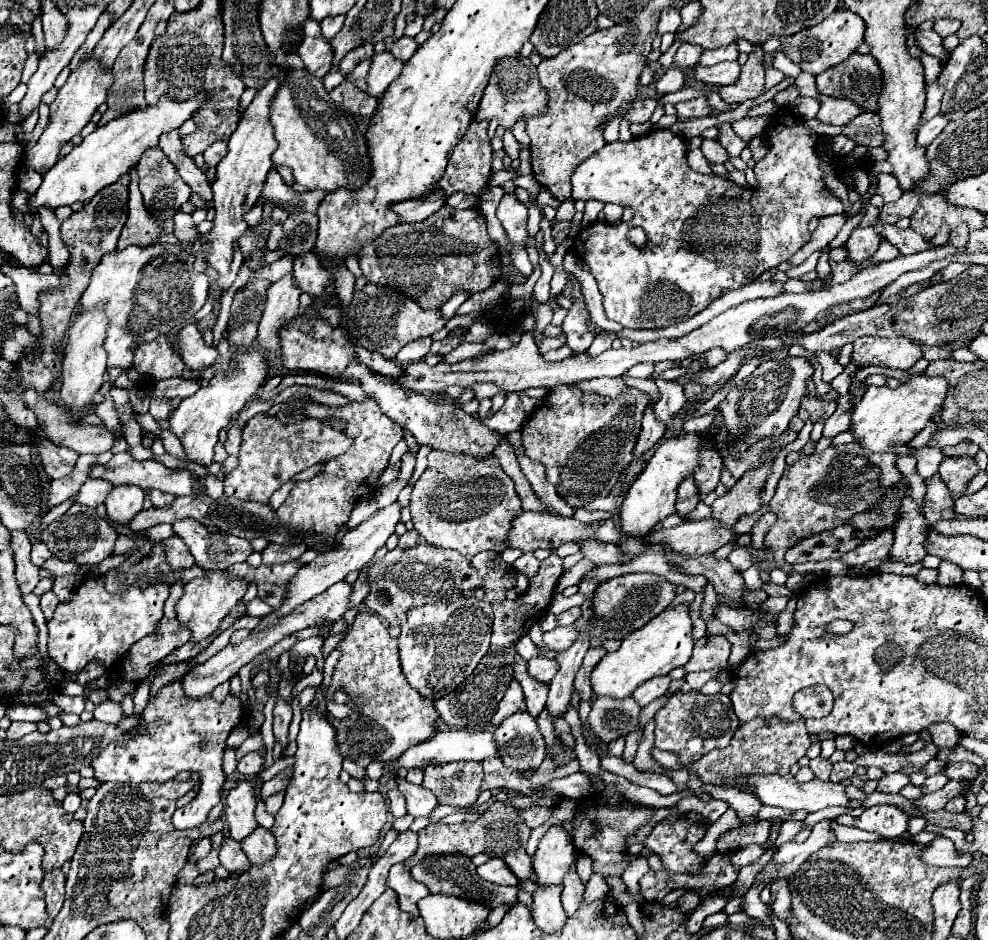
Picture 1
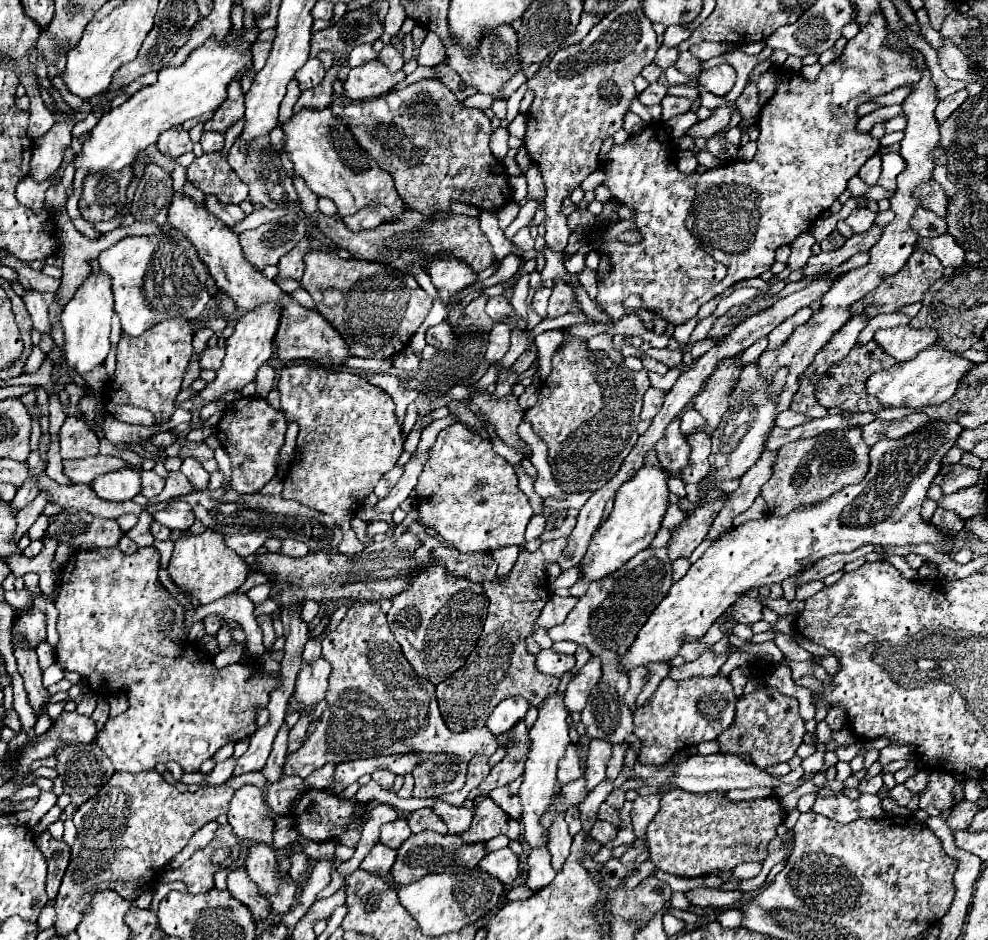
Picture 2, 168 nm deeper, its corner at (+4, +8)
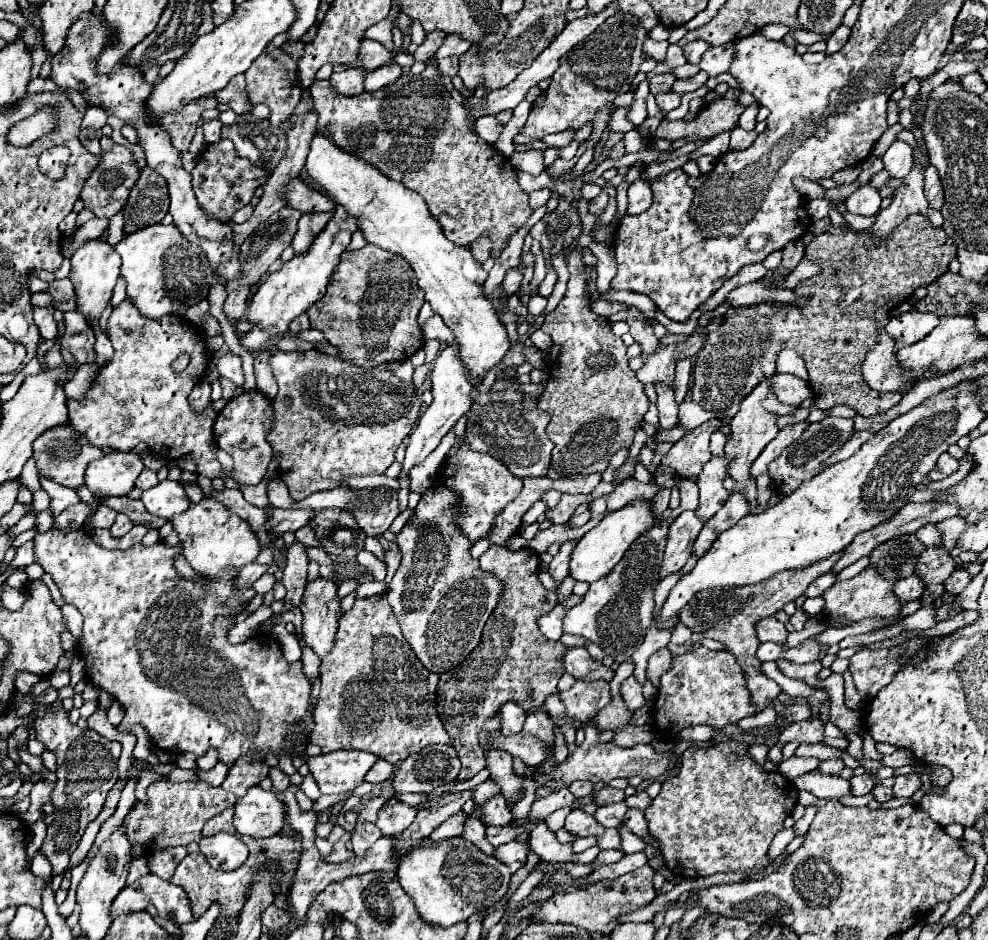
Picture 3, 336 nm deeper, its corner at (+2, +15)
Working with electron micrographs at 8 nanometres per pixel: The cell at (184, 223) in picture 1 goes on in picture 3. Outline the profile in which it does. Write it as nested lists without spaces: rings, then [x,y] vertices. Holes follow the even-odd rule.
[[[202,97],[200,101],[192,101],[192,105],[186,105],[180,113],[164,113],[164,117],[160,117],[162,127],[172,135],[172,145],[180,153],[188,151],[188,145],[198,127],[200,113],[204,109],[216,107],[216,103],[218,101],[214,97]]]

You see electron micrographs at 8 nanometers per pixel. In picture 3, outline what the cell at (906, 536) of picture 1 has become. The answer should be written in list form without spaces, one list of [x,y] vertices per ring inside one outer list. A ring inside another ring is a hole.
[[[916,575],[908,577],[908,579],[902,579],[897,581],[894,585],[893,592],[902,603],[917,600],[921,597],[925,588],[925,584],[921,579],[918,579]]]

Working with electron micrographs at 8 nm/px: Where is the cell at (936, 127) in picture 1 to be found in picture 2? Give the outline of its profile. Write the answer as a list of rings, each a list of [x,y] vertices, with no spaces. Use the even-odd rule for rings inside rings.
[[[960,90],[960,92],[950,94],[950,96],[946,96],[944,100],[940,100],[938,106],[936,106],[936,112],[934,112],[936,120],[938,120],[938,122],[944,122],[966,98],[968,98],[968,90]]]

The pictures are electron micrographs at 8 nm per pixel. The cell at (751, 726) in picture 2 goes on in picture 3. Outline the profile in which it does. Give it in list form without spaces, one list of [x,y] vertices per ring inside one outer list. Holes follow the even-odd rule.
[[[836,553],[824,561],[818,561],[816,565],[810,565],[808,569],[796,569],[796,573],[788,573],[788,571],[778,573],[776,577],[772,577],[772,581],[764,581],[760,585],[744,585],[740,589],[706,589],[704,593],[698,593],[696,597],[692,597],[692,601],[688,601],[688,605],[684,605],[684,609],[680,609],[680,617],[682,617],[684,625],[688,625],[696,633],[702,633],[704,637],[724,643],[730,649],[730,653],[736,655],[738,663],[744,669],[748,689],[752,691],[754,705],[760,711],[766,709],[768,703],[778,697],[780,687],[760,671],[762,663],[756,659],[756,649],[758,649],[758,637],[756,637],[756,629],[754,629],[756,621],[760,621],[764,617],[774,617],[778,611],[784,609],[786,603],[804,595],[806,587],[820,575],[828,573],[828,569],[832,569],[832,565],[838,559],[840,559],[840,553]]]

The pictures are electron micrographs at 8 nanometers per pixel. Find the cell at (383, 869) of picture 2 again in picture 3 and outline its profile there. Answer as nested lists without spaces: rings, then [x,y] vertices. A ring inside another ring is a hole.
[[[358,821],[354,825],[354,833],[352,833],[352,845],[354,845],[354,853],[360,855],[364,851],[368,851],[376,839],[380,839],[382,833],[374,823],[366,823],[366,821]]]

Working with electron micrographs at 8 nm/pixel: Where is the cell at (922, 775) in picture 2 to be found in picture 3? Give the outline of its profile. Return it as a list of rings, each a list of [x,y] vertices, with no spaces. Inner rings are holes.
[[[916,773],[902,775],[902,777],[896,777],[896,783],[892,787],[892,795],[894,797],[912,797],[914,791],[920,787],[922,787],[922,781]]]

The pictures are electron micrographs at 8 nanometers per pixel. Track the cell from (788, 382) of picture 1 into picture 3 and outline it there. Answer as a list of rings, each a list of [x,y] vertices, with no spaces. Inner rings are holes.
[[[712,457],[710,463],[706,463],[702,473],[698,475],[700,505],[696,509],[696,515],[702,521],[708,521],[710,517],[714,517],[714,513],[726,503],[726,499],[730,495],[722,487],[722,479],[728,477],[726,465],[728,465],[728,457]]]

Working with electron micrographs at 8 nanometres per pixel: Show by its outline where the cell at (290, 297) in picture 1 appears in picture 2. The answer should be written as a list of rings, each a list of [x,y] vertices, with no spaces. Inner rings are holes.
[[[304,238],[300,244],[296,244],[286,256],[282,256],[282,260],[278,262],[278,274],[276,280],[284,280],[284,278],[292,278],[292,280],[300,280],[304,274],[304,254],[308,252],[308,240]]]

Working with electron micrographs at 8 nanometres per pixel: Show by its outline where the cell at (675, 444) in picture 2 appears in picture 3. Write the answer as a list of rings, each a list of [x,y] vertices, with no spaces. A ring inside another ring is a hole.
[[[656,383],[656,407],[658,407],[658,421],[662,429],[672,429],[678,423],[678,405],[674,401],[674,391],[670,385]]]

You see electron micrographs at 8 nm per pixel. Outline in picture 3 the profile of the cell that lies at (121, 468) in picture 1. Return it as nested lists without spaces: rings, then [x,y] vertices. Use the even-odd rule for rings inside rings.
[[[60,425],[56,429],[46,429],[34,443],[32,443],[32,449],[34,449],[34,461],[36,461],[36,469],[38,469],[38,475],[40,477],[46,477],[50,481],[56,481],[64,487],[70,487],[70,489],[78,489],[82,485],[82,477],[84,477],[84,471],[88,467],[90,461],[94,459],[100,459],[104,453],[90,445],[90,443],[82,443],[82,433],[76,433],[76,429],[72,429],[70,425]]]

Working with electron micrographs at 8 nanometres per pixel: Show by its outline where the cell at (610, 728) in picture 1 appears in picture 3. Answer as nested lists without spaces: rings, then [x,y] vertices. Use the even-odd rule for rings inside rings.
[[[656,525],[644,531],[634,541],[634,545],[628,547],[620,563],[606,577],[590,585],[582,603],[568,609],[564,617],[564,631],[586,637],[618,663],[626,661],[644,641],[646,631],[652,625],[650,621],[654,611],[654,589],[658,585],[658,571],[664,555],[666,533],[668,527],[664,525]]]

